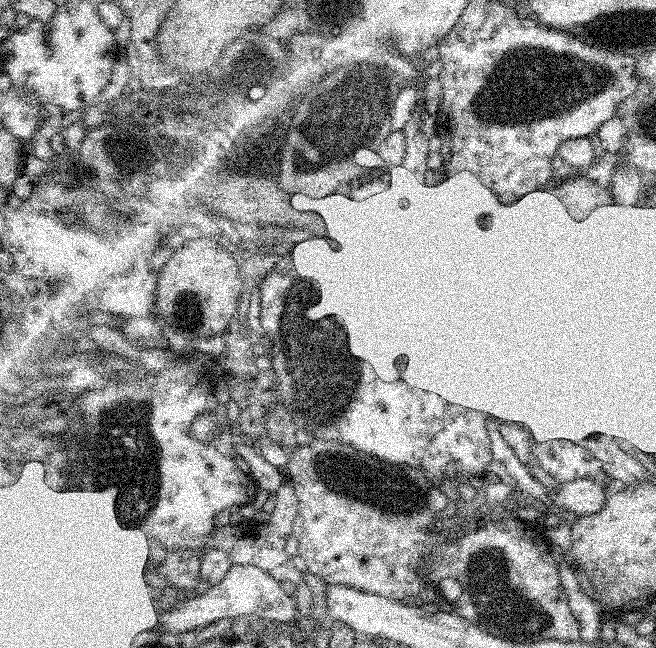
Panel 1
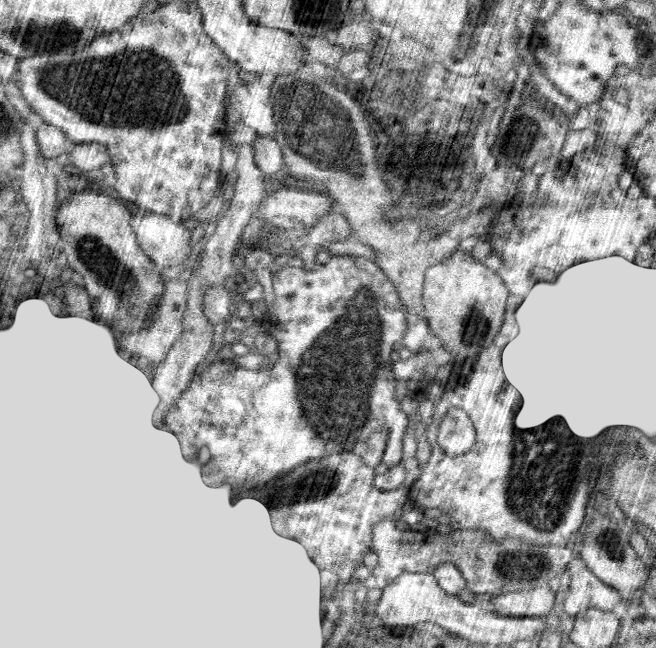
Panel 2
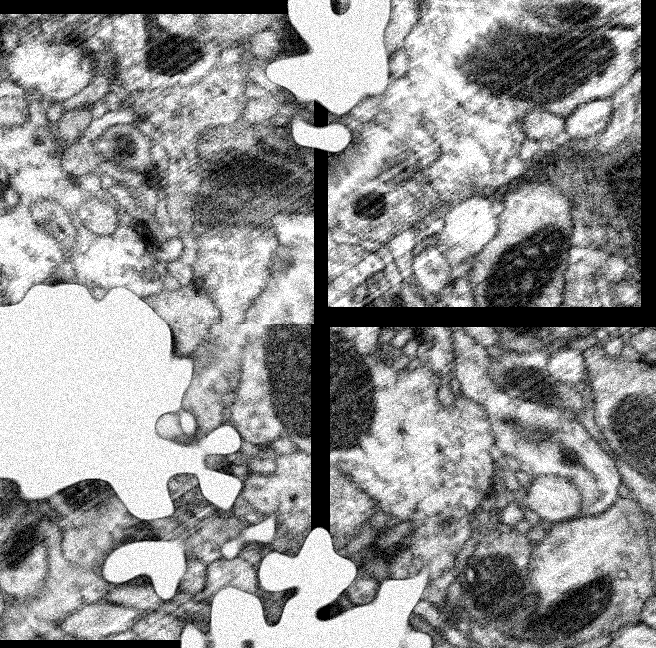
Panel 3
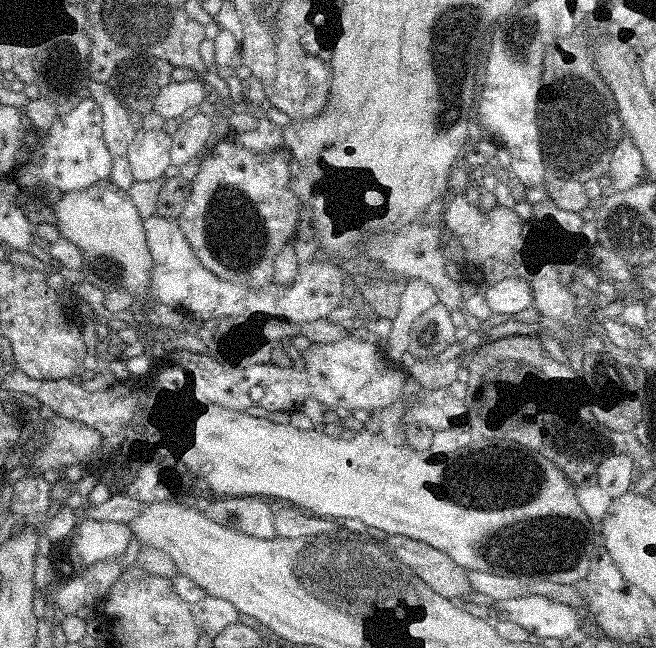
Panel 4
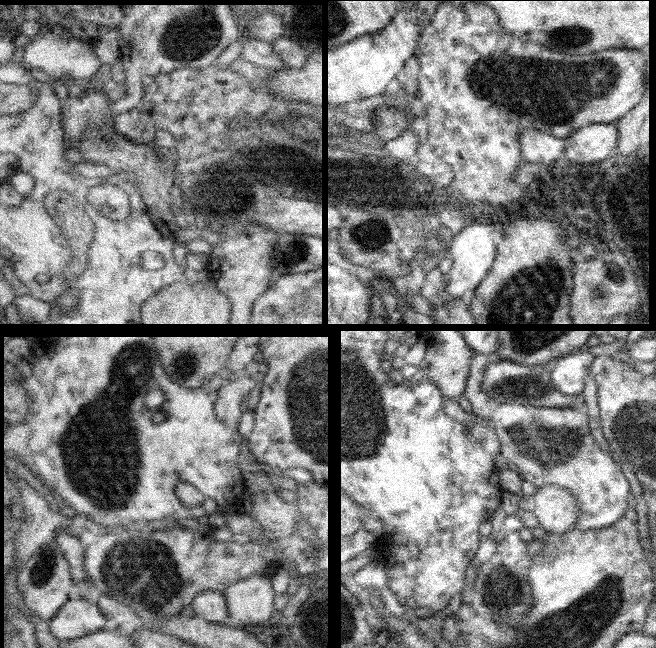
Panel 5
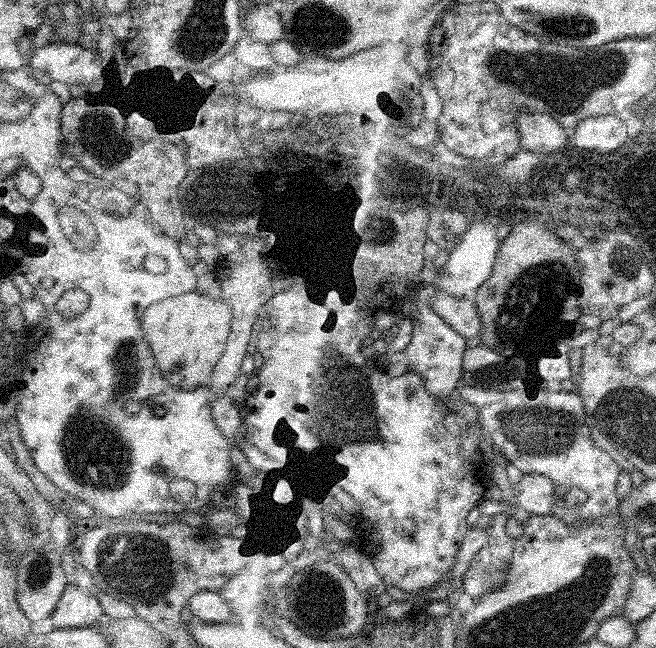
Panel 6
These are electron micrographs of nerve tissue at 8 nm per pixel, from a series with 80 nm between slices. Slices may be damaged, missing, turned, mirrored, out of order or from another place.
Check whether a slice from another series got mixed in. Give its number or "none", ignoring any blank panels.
4

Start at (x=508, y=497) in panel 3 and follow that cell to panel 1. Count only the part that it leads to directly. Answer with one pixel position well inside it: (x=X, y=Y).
(x=583, y=497)

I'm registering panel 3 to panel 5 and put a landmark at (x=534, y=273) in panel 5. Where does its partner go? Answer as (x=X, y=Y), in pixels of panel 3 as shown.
(x=530, y=249)

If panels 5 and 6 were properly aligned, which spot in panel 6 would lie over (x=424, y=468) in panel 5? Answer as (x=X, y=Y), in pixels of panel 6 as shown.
(x=412, y=454)

